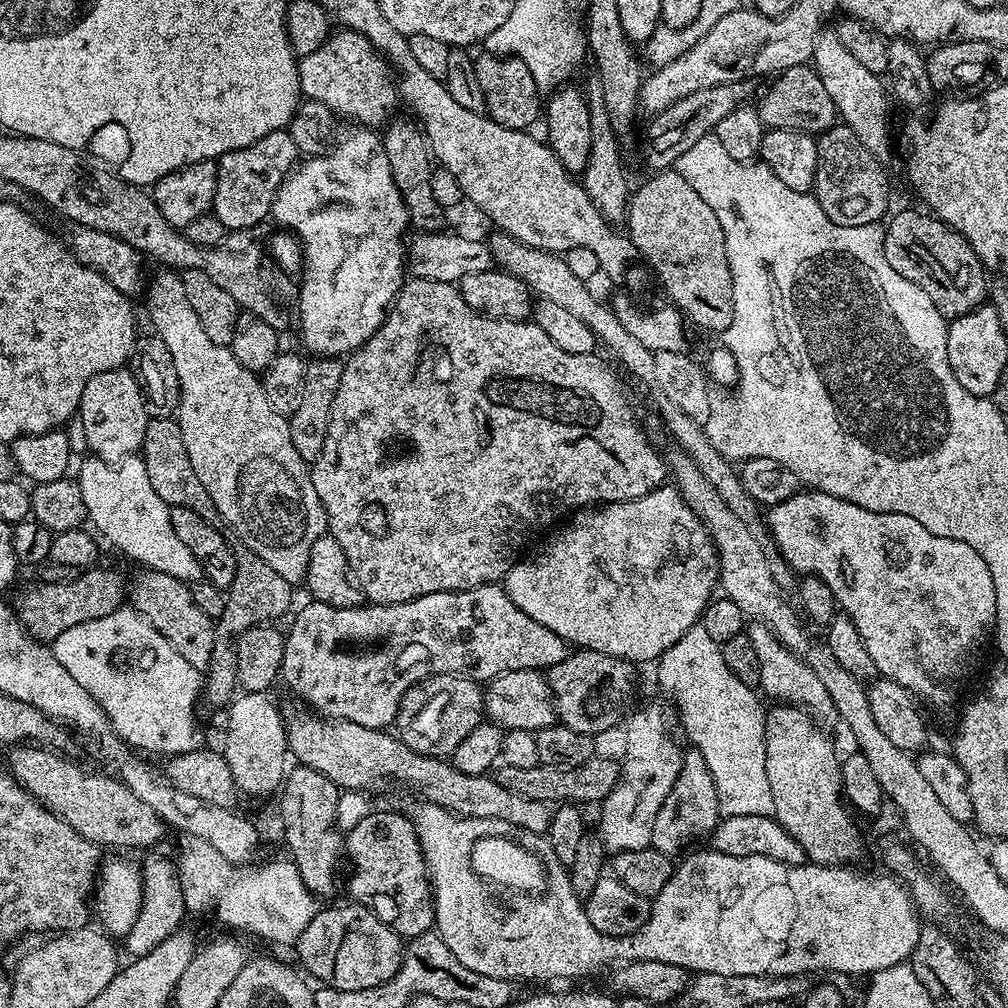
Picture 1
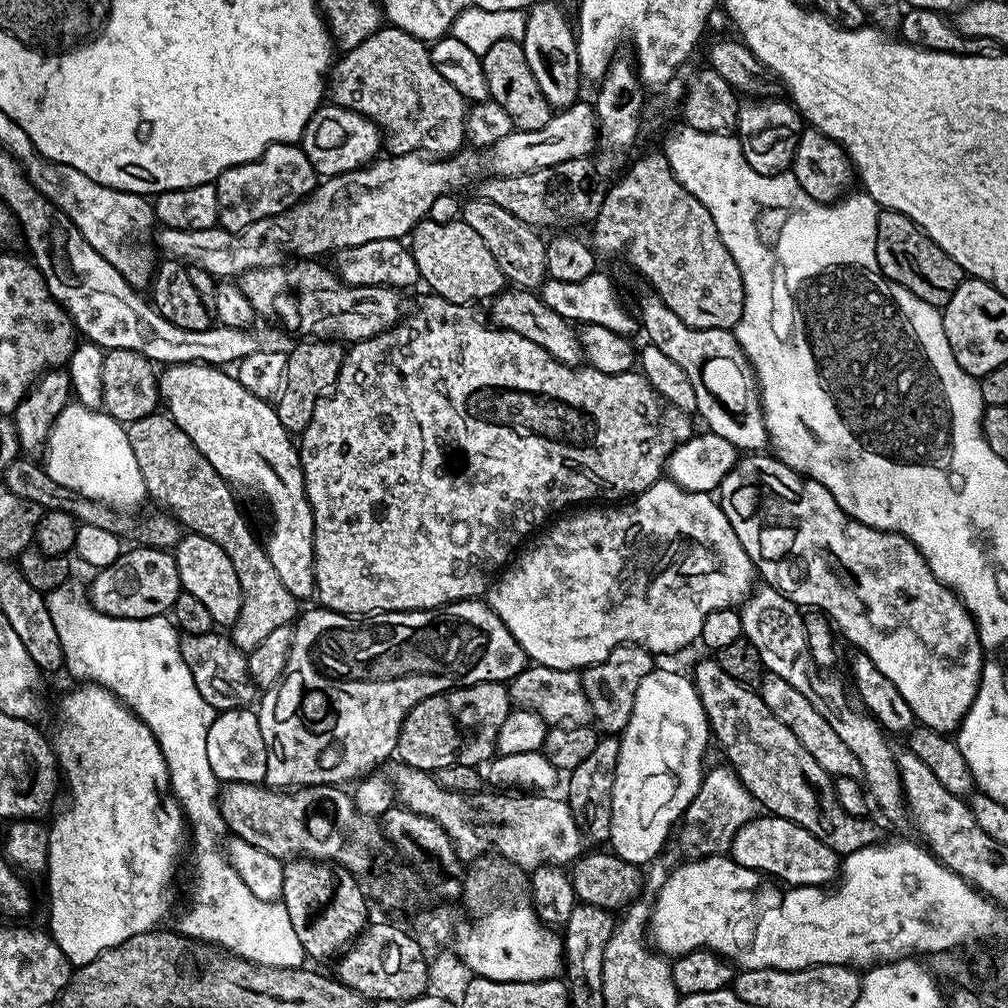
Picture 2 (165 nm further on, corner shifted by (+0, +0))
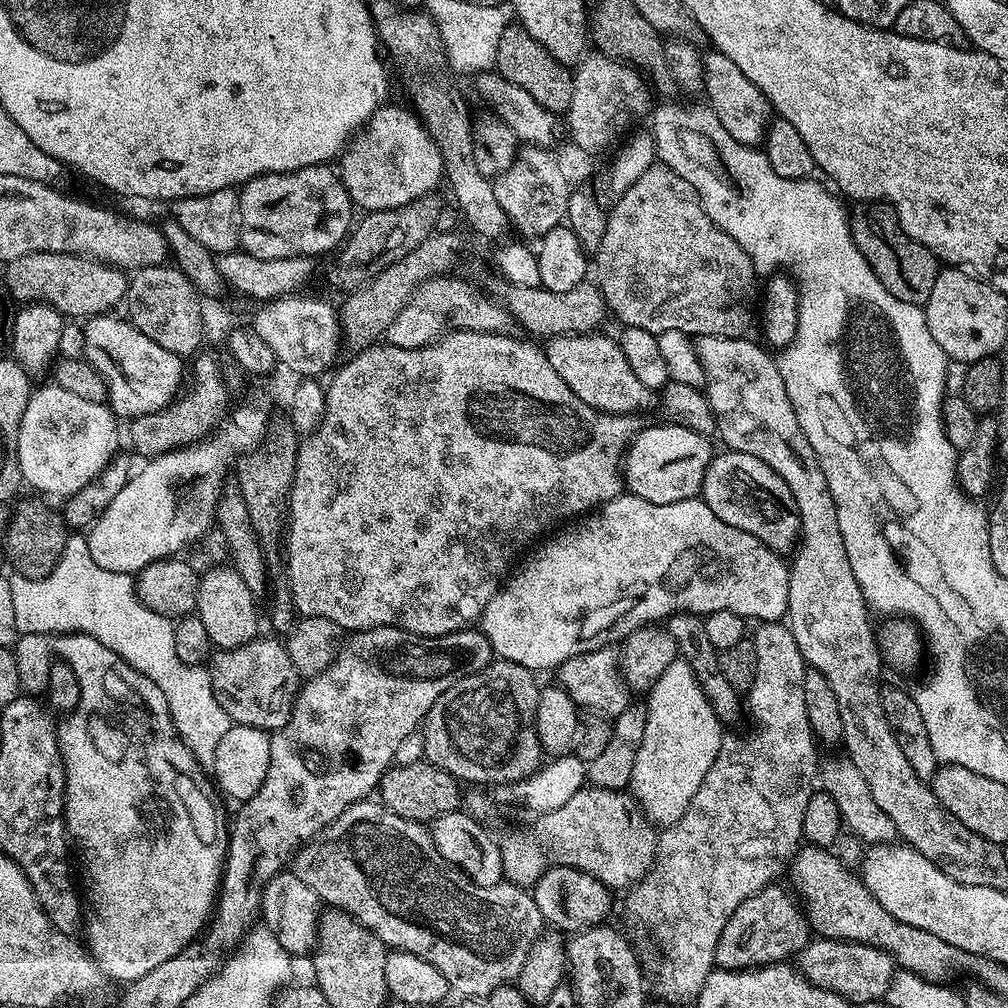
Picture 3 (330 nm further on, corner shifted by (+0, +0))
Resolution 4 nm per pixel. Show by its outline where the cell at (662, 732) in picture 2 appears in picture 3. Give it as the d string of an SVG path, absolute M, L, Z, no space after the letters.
M678 658L662 670L662 678L654 682L647 693L646 703L648 717L646 718L646 734L642 734L642 746L638 746L638 754L634 758L634 774L630 785L639 811L647 816L656 826L667 826L678 822L682 814L686 814L686 806L698 794L698 786L702 786L702 778L706 778L706 770L714 766L714 758L720 753L722 739L722 721L716 717L698 678L694 678L694 670L684 659Z

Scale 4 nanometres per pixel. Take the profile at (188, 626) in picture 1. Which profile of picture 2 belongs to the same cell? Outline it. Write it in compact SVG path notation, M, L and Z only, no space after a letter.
M213 630L206 634L185 635L180 641L182 658L186 666L190 666L190 674L194 674L194 686L198 686L198 694L210 702L210 706L220 712L231 708L247 708L258 695L258 689L248 669L246 653L227 635L219 636Z

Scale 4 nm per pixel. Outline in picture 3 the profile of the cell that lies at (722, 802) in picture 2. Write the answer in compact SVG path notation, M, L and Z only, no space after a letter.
M764 622L759 625L756 636L751 637L752 648L756 651L756 673L752 687L746 693L746 712L752 715L752 720L756 723L756 729L749 736L728 736L725 735L720 742L720 753L718 758L714 758L714 766L706 770L706 778L702 778L702 786L698 786L698 794L686 806L686 814L678 818L678 822L667 825L659 833L656 841L656 861L652 868L642 879L633 884L628 896L628 912L640 924L645 924L652 931L654 939L660 943L660 948L664 951L664 973L660 976L660 992L668 1000L688 1000L695 1001L696 995L702 990L706 978L714 970L716 963L716 947L718 938L722 938L722 930L726 922L730 922L730 914L746 902L746 898L757 896L763 888L768 887L777 879L776 875L780 871L785 871L786 862L791 861L798 850L804 831L802 830L802 818L806 814L806 802L810 802L814 791L814 781L818 776L818 759L816 760L816 748L818 741L812 734L812 727L806 718L806 694L802 694L802 678L806 667L802 654L798 650L798 642L794 642L794 634L788 629L784 622Z

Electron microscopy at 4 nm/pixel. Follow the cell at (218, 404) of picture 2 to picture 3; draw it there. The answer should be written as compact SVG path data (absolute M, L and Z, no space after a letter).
M116 314L89 316L83 321L82 327L84 330L83 359L87 360L88 365L100 377L106 393L106 403L118 418L124 419L125 416L125 421L131 422L139 416L162 410L176 399L186 380L185 357L174 354L170 350L162 350L162 346L150 342L150 338L142 334L142 330L135 328L131 320L127 318L119 320Z

